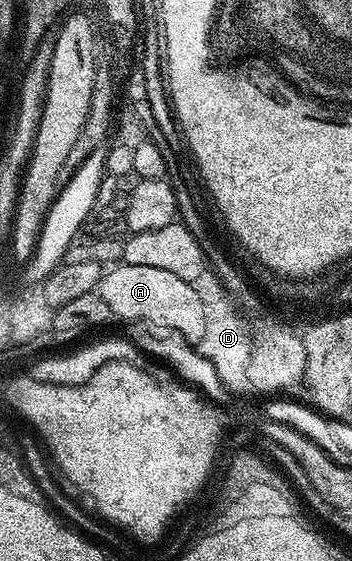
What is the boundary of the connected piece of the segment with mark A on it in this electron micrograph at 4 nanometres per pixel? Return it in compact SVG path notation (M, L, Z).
M116 264L112 270L103 275L98 293L106 304L110 304L110 312L117 318L124 318L125 323L151 322L153 326L174 328L174 332L182 332L186 340L197 344L205 332L205 317L202 316L202 303L192 283L178 280L163 268L138 268Z

